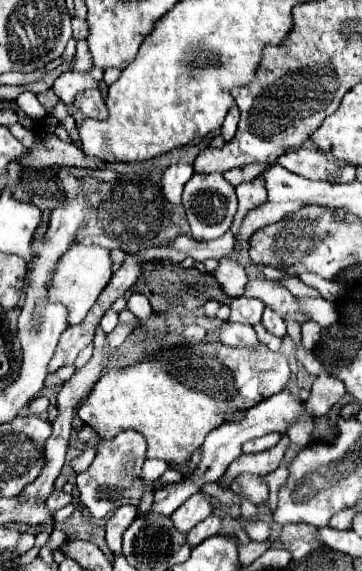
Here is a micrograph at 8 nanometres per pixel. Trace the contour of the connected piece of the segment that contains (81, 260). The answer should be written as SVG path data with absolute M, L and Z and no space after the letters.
M73 245L59 261L53 271L51 287L49 287L49 297L51 303L61 303L67 307L67 319L69 325L77 325L85 319L89 309L95 305L97 297L105 289L105 285L111 279L111 259L109 259L109 249L97 247L97 245Z

